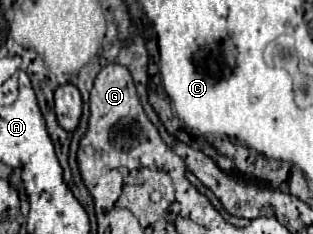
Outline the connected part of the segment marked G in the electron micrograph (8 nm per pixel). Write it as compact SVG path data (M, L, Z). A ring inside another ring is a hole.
M107 65L99 71L91 91L89 107L91 107L89 131L81 139L77 161L79 161L83 181L95 201L95 213L99 217L99 213L105 213L107 207L115 207L115 201L119 199L119 193L123 187L123 177L119 173L119 167L123 163L137 163L139 159L139 155L135 155L133 149L155 149L155 151L171 151L171 149L165 145L159 131L145 115L127 67ZM123 119L129 119L129 129L119 129L119 137L111 137L109 135L111 127L115 127ZM133 119L135 119L135 129L131 125Z

